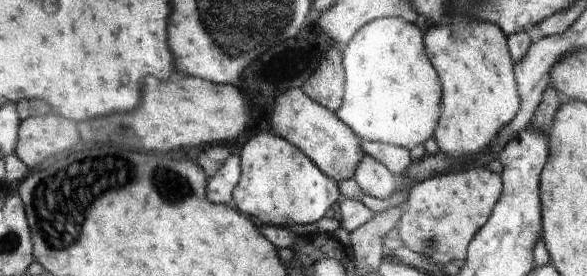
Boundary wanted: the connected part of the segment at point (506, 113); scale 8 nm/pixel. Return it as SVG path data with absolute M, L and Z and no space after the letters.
M455 17L453 20L445 21L442 25L429 25L424 31L425 36L425 50L427 50L427 56L429 60L433 62L433 68L437 70L438 77L442 84L442 109L441 114L434 130L434 138L440 148L441 152L445 153L449 158L458 160L459 163L468 162L477 156L481 155L481 152L485 152L487 148L490 148L490 142L494 141L494 138L498 136L498 132L502 130L503 126L508 125L513 117L517 114L519 107L521 106L516 78L514 77L514 60L511 58L506 34L493 23L487 21L479 21Z

